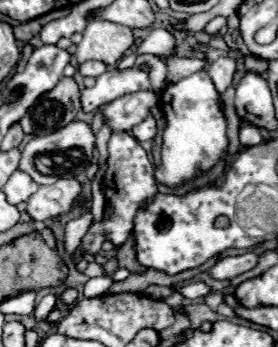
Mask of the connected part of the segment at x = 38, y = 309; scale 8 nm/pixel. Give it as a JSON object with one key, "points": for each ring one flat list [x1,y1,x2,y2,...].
{"points":[[53,294,44,296,34,309,34,316,37,322,44,320,48,313,53,309,58,297]]}

